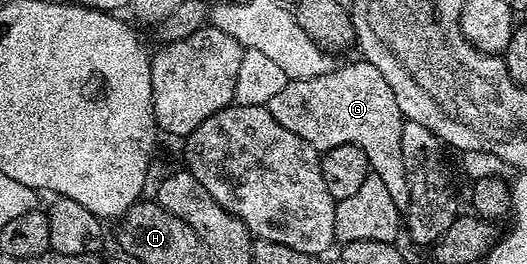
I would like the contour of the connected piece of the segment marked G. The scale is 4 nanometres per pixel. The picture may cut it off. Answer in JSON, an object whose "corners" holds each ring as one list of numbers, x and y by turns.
{"corners":[[355,59,351,65,339,64,328,75,312,79,287,80,280,95,272,95,266,109,292,135,300,135,312,147,325,151,337,145,355,145,368,155,373,176,387,186,398,210,408,203,408,171,404,171,404,151,400,151,403,115,388,87,388,79,372,63]]}

